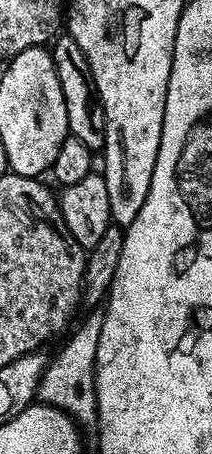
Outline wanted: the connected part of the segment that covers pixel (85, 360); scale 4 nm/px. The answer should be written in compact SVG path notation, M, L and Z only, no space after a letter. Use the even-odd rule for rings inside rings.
M93 311L90 313L93 314L81 326L78 324L68 334L69 342L46 364L45 373L41 376L41 382L37 388L37 397L44 404L61 409L85 431L88 429L93 431L97 427L95 351L99 351L99 331L103 331L103 319L105 318L104 312Z

